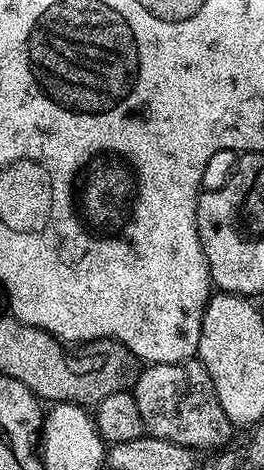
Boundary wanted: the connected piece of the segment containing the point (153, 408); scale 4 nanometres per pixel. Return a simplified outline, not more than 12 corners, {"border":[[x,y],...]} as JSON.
{"border":[[197,359],[143,366],[149,434],[205,453],[232,424]]}

